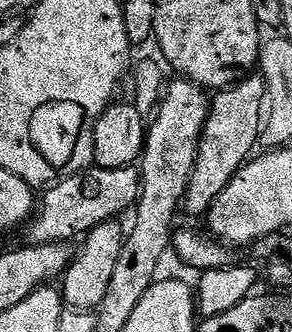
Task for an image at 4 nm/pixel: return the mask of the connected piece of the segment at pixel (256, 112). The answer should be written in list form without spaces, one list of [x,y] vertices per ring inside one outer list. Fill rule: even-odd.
[[[260,74],[249,75],[239,84],[217,91],[211,97],[206,126],[200,135],[198,158],[194,162],[194,170],[182,201],[185,213],[188,211],[190,215],[200,217],[207,214],[234,174],[238,174],[238,170],[248,163],[260,143],[265,107],[264,77]]]

